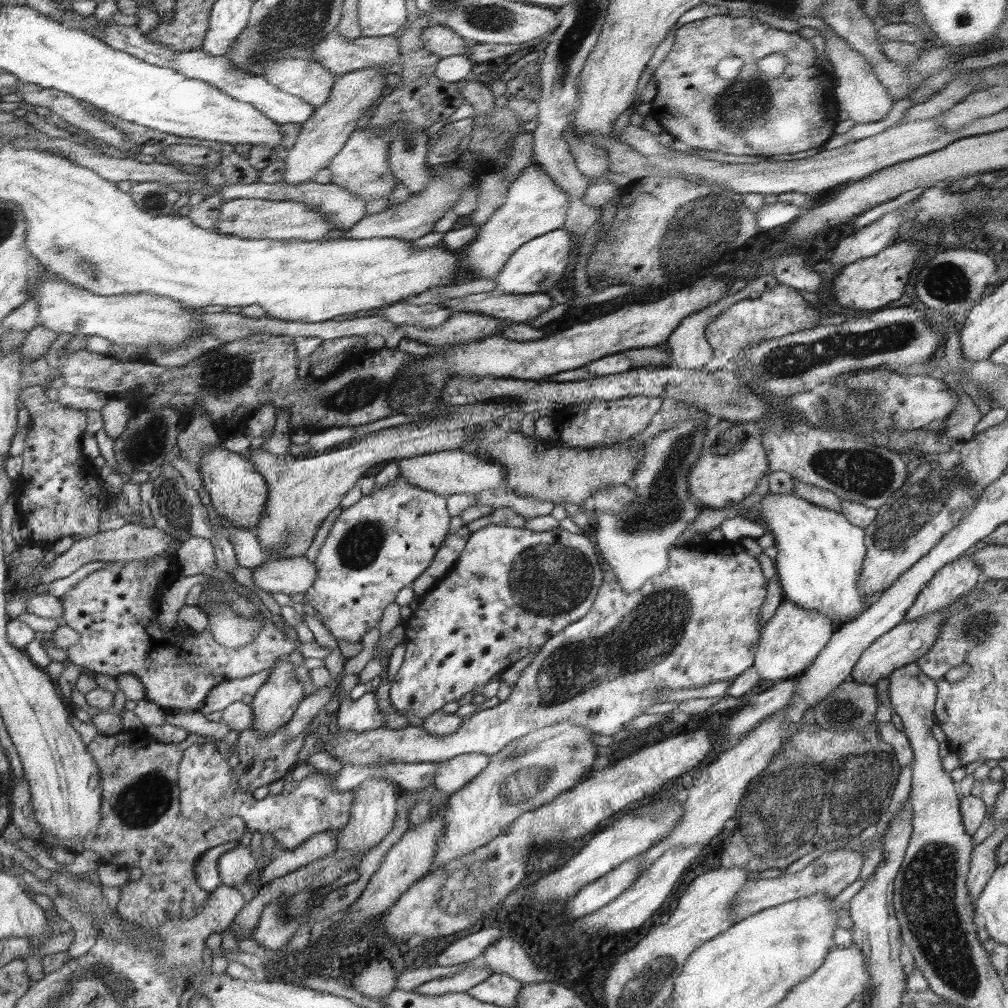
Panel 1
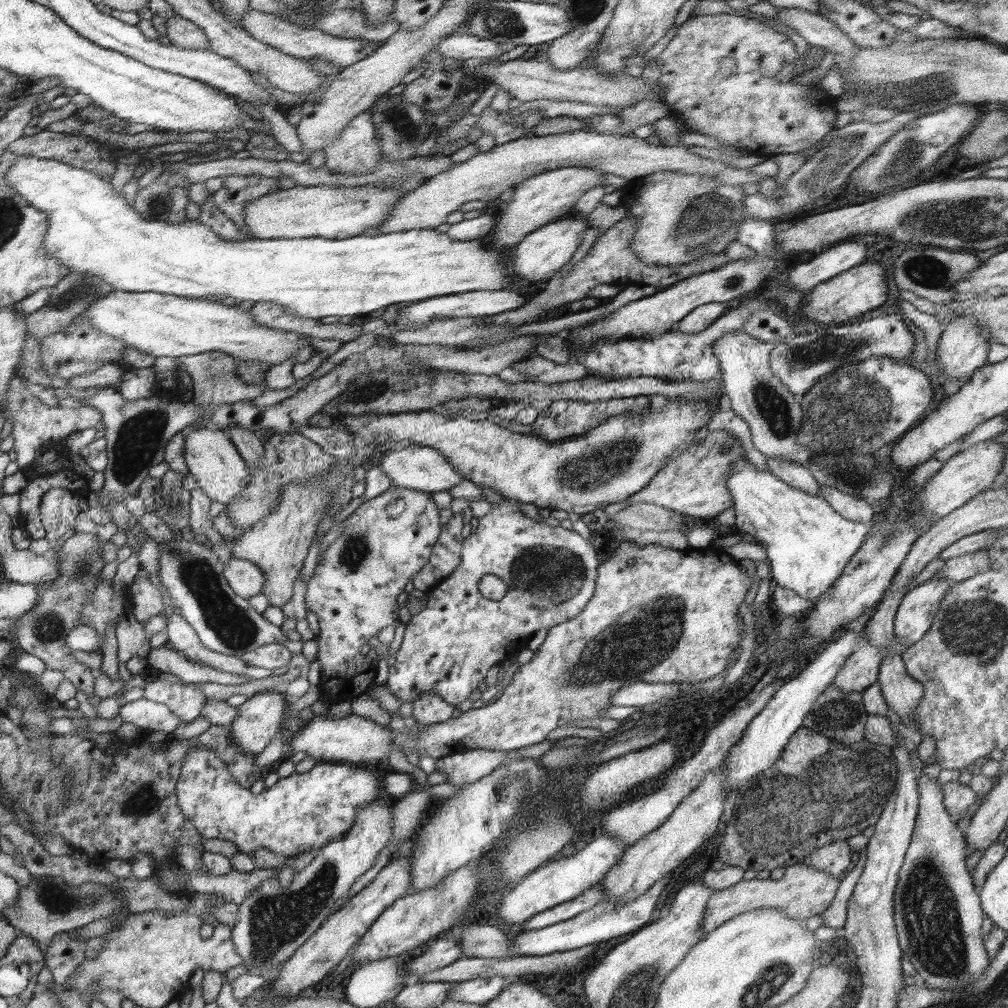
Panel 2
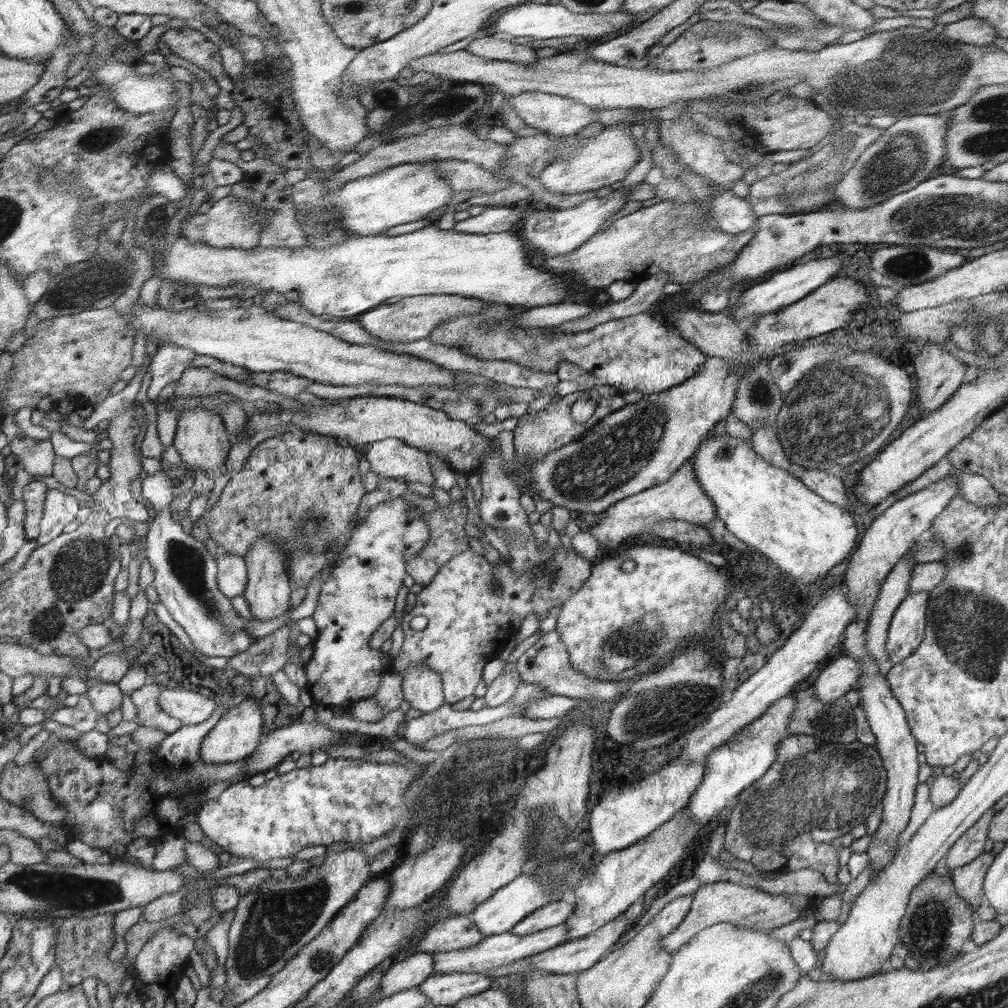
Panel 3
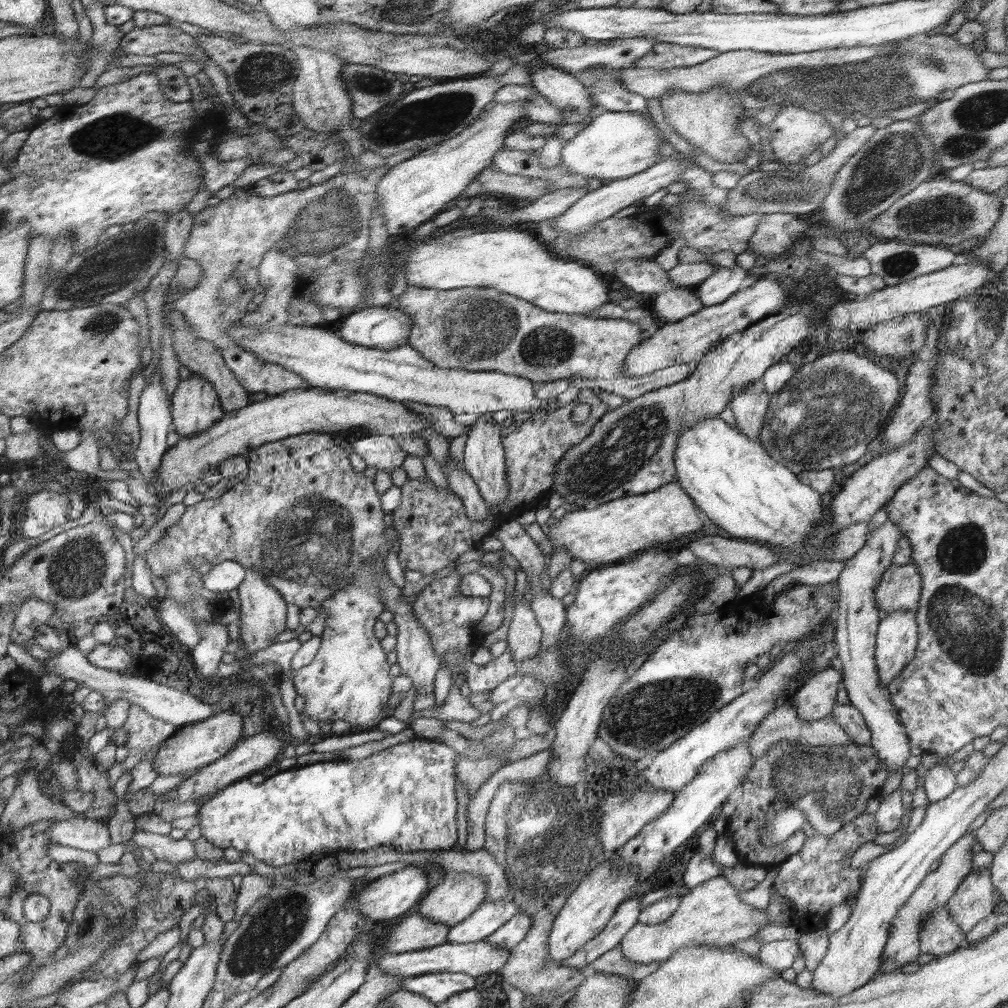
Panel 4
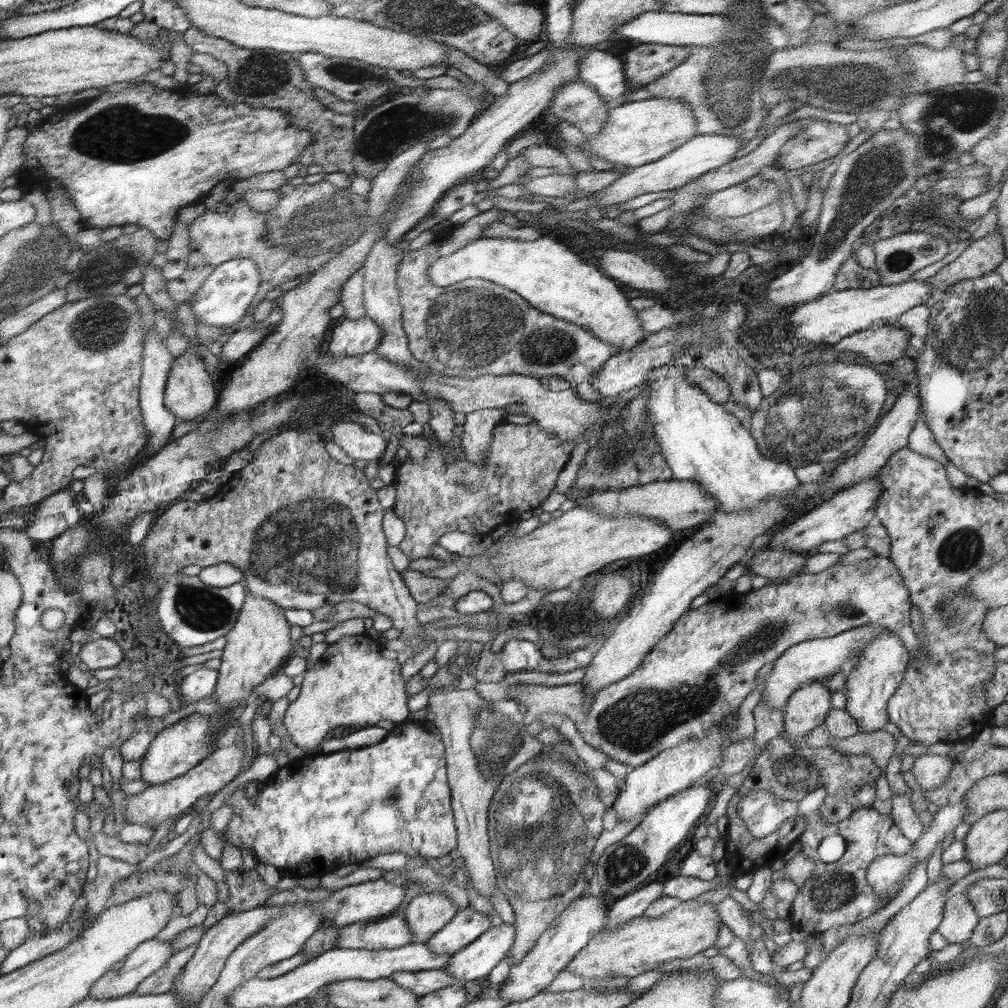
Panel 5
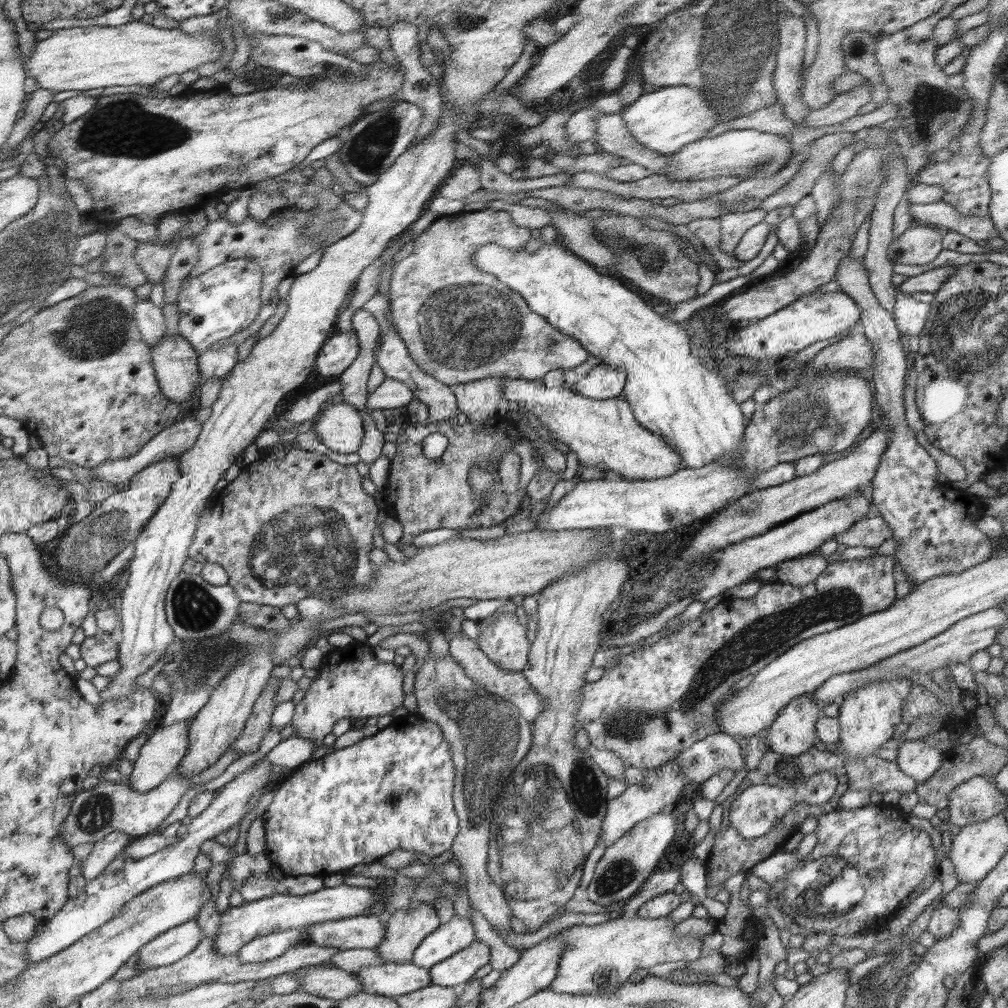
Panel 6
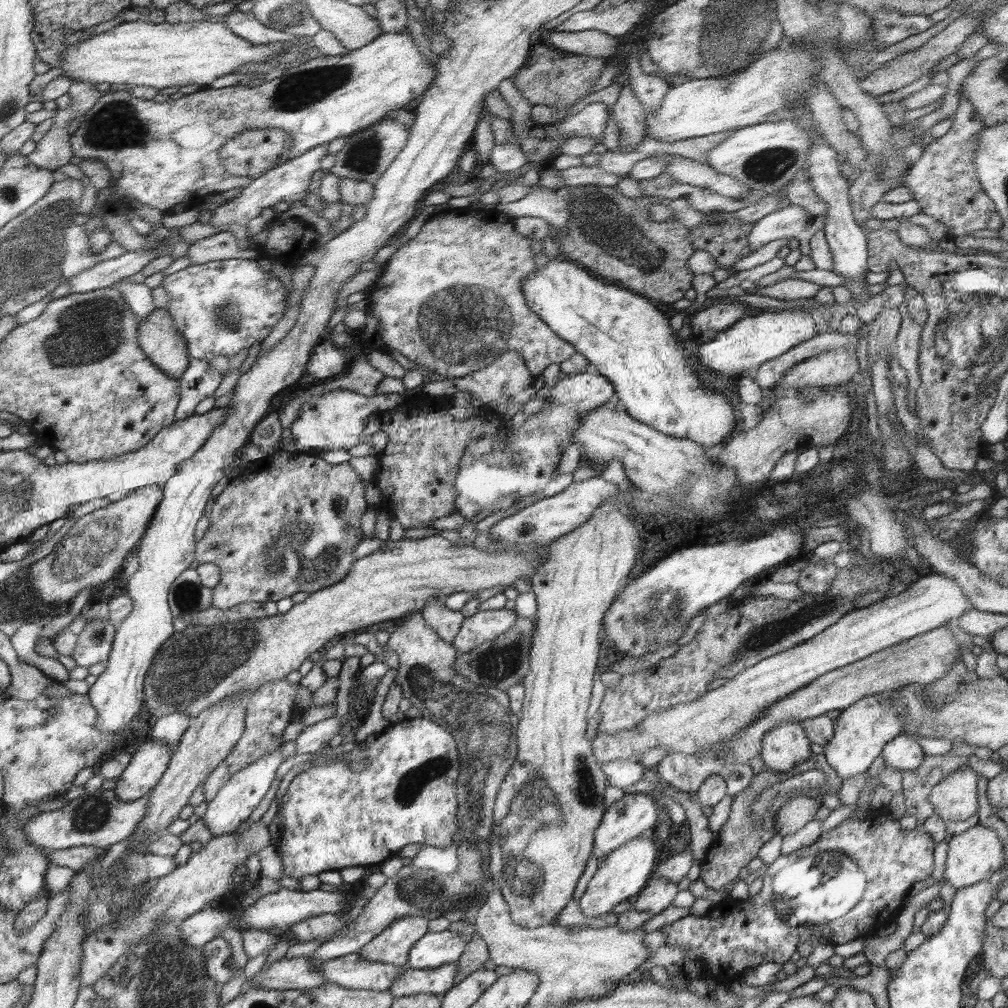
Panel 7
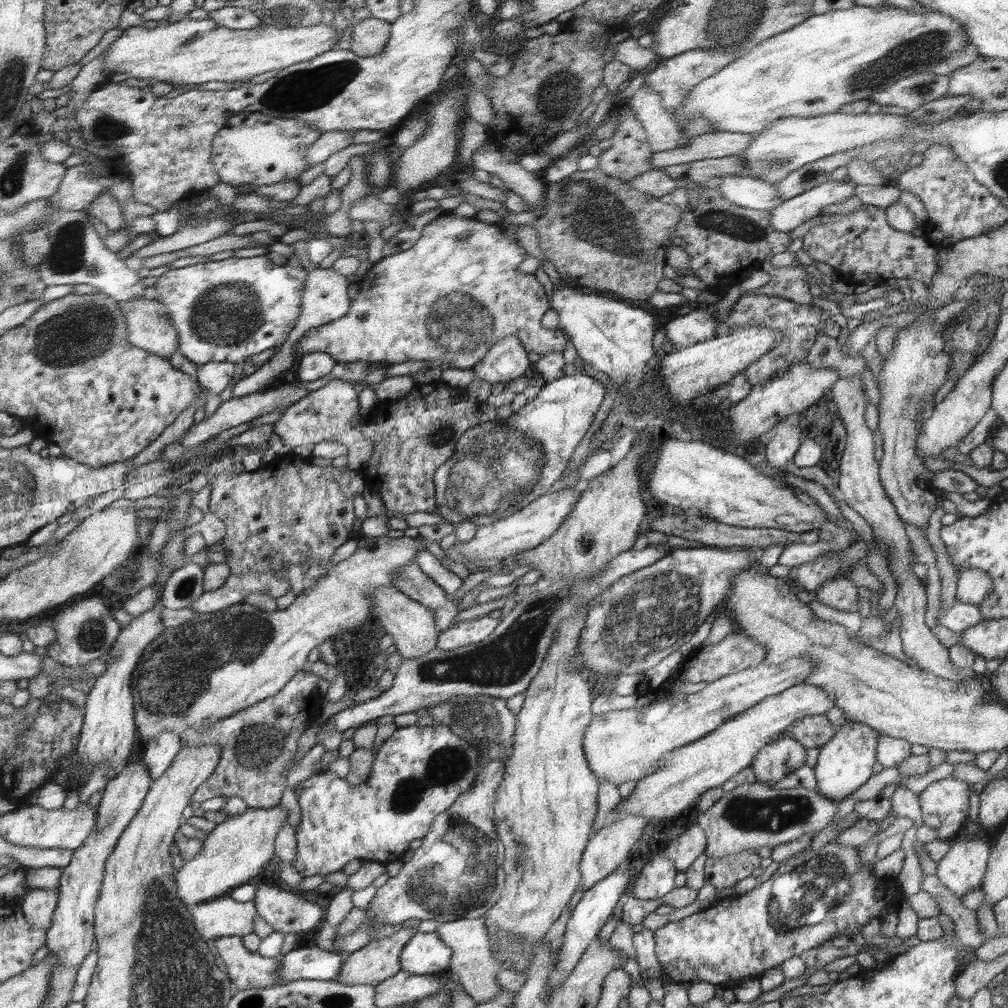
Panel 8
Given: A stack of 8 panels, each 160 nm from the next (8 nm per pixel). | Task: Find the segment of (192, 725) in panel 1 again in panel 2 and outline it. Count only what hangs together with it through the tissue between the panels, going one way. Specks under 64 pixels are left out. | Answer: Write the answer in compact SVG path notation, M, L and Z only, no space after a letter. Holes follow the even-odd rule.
M144 697L134 702L120 704L119 715L123 722L134 724L138 730L147 729L151 732L167 734L182 724L180 718L174 716L166 705L146 700Z

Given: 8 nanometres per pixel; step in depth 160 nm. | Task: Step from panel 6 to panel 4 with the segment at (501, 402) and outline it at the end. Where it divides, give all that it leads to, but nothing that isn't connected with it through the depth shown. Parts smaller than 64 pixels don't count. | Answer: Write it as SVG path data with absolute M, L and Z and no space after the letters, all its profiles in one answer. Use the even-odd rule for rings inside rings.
M491 416L480 417L467 433L466 448L464 448L464 468L466 473L476 482L476 486L488 508L504 504L508 495L506 483L506 458L502 447L501 434L503 425L495 423Z

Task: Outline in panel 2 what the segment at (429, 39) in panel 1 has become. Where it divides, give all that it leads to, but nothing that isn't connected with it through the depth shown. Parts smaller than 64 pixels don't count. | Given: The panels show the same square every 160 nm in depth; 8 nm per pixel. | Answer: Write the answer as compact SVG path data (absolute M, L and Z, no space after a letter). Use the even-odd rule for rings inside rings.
M464 31L444 38L436 51L448 60L464 62L468 58L498 58L504 53L502 44L494 40L468 35Z

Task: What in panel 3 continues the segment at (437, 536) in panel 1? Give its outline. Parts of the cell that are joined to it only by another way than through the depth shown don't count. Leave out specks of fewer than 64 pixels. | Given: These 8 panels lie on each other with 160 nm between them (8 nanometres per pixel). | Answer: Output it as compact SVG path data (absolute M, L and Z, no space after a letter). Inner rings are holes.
M400 497L377 505L368 511L366 518L355 524L349 543L343 550L343 556L330 566L330 574L322 582L318 606L312 616L318 634L312 640L312 658L303 669L306 671L307 680L305 688L317 704L347 709L357 702L375 698L376 689L384 674L384 664L381 649L370 648L370 638L378 630L378 626L394 614L396 596L408 575L407 558L422 552L423 546L430 541L430 529L427 520L420 520L420 512L416 508L410 508Z

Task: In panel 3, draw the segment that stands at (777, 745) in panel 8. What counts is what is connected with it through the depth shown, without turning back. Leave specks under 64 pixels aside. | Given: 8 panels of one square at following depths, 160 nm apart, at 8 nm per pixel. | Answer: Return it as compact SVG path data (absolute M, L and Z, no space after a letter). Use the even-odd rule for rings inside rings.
M839 654L828 662L820 674L809 681L813 696L824 704L835 701L855 688L863 666L853 658Z

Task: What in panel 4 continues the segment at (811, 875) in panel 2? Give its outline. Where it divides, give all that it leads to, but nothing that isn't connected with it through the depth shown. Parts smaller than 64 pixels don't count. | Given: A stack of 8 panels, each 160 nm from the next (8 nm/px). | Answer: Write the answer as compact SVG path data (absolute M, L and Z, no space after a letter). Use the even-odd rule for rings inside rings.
M720 875L689 889L689 892L682 897L675 916L668 918L668 921L654 926L638 921L638 924L620 941L619 948L624 958L631 963L645 965L652 962L662 963L675 957L686 947L706 945L710 948L722 948L727 945L732 946L738 941L754 938L767 924L790 926L791 916L788 913L782 913L773 922L769 921L765 910L758 910L744 904L739 900L738 890L730 885L726 877Z

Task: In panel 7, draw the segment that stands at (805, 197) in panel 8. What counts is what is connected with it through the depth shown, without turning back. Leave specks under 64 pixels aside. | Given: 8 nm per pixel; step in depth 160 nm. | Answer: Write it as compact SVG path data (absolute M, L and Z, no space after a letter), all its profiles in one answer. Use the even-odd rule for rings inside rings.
M795 204L767 214L751 230L751 252L756 252L773 240L796 238L804 246L802 255L810 254L810 246L808 246L810 234L806 232L806 228L810 225L809 216L809 212L803 206Z

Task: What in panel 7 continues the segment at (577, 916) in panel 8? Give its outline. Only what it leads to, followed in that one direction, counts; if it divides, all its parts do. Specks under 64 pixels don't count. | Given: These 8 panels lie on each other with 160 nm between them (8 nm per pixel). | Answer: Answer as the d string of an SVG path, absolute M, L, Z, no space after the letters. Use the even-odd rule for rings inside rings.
M654 831L646 833L642 838L635 838L619 849L610 853L607 858L600 859L596 874L590 879L586 892L578 899L580 910L585 917L608 914L622 900L630 900L630 896L639 894L651 880L656 866L656 848L654 848Z

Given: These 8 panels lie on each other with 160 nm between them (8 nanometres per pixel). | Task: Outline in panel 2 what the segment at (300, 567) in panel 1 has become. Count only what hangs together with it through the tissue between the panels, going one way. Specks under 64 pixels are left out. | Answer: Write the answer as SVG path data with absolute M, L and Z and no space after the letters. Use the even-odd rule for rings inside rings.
M232 557L223 565L223 574L236 595L247 599L262 594L266 575L252 562Z

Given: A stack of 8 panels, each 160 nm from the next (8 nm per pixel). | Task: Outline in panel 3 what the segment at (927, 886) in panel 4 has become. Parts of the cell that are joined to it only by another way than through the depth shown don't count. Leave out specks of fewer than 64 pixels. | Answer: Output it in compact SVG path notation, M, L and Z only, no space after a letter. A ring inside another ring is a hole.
M993 808L988 809L962 836L954 843L946 853L946 866L950 870L960 868L970 864L975 858L978 858L984 851L984 844L988 840L989 822L992 822L997 812Z

